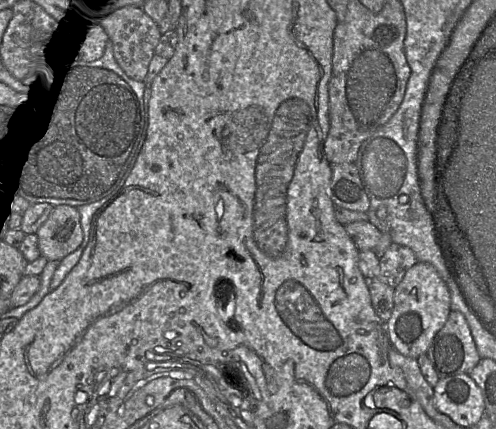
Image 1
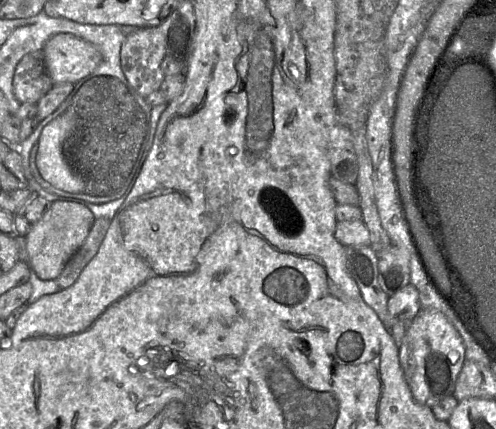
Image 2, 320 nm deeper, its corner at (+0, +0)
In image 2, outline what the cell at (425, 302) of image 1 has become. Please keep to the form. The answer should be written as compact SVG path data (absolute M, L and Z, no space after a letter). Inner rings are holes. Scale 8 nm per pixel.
M420 310L411 321L399 347L399 361L413 398L431 408L443 398L453 395L465 363L465 347L457 330L442 313Z

